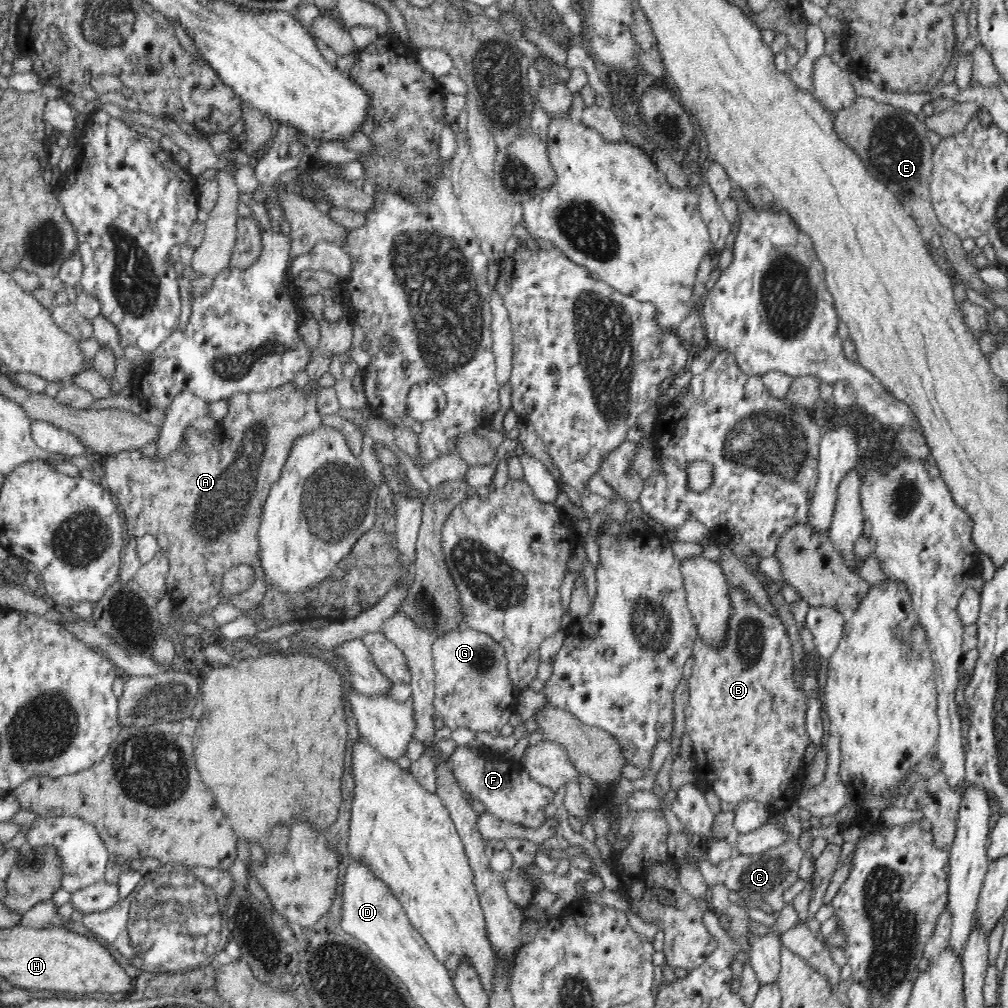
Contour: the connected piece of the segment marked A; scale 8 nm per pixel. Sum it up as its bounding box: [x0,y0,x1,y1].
[102,385,322,615]

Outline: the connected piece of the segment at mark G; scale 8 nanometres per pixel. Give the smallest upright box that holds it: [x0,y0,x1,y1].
[432,629,514,735]

